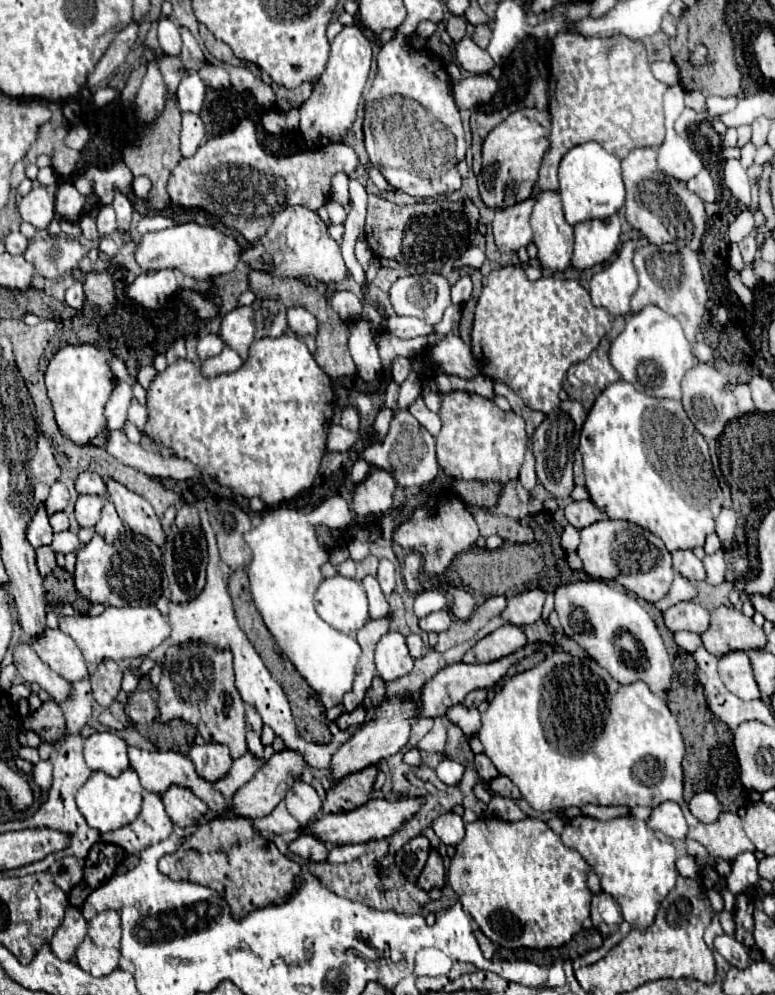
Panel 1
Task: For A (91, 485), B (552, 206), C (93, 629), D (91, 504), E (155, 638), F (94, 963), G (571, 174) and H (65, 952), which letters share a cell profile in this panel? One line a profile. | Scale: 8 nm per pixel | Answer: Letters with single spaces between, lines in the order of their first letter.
A
B
C E
D
F
G
H

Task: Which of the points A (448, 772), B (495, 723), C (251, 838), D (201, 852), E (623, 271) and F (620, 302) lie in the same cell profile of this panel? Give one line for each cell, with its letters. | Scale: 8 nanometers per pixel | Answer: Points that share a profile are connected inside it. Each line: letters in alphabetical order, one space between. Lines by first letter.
A
B
C D
E F

